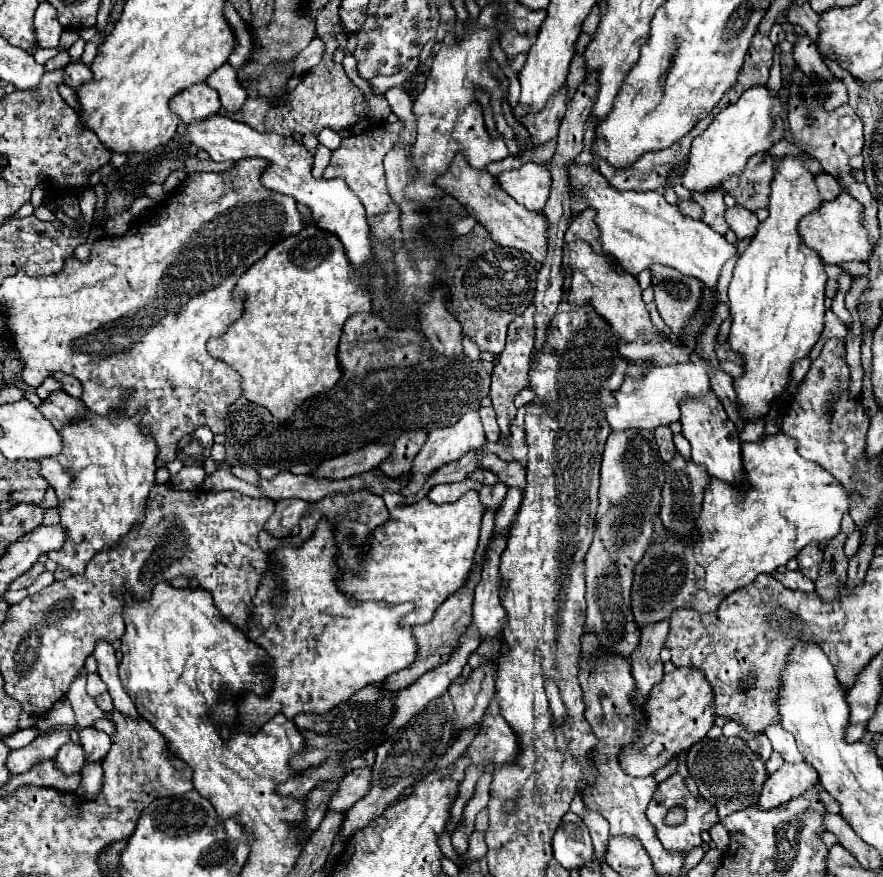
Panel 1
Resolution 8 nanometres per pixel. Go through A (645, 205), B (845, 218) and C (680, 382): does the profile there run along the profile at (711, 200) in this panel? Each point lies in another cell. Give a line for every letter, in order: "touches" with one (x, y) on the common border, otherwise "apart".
A: touches (711, 228)
B: apart
C: apart

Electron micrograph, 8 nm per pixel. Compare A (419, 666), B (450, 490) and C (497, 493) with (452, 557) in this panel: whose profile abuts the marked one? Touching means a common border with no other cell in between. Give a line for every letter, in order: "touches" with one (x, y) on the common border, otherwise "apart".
A: touches (444, 600)
B: touches (451, 502)
C: touches (480, 502)

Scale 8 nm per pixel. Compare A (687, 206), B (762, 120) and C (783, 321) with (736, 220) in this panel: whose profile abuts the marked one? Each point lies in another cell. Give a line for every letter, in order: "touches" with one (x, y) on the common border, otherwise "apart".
A: apart
B: apart
C: touches (756, 230)

